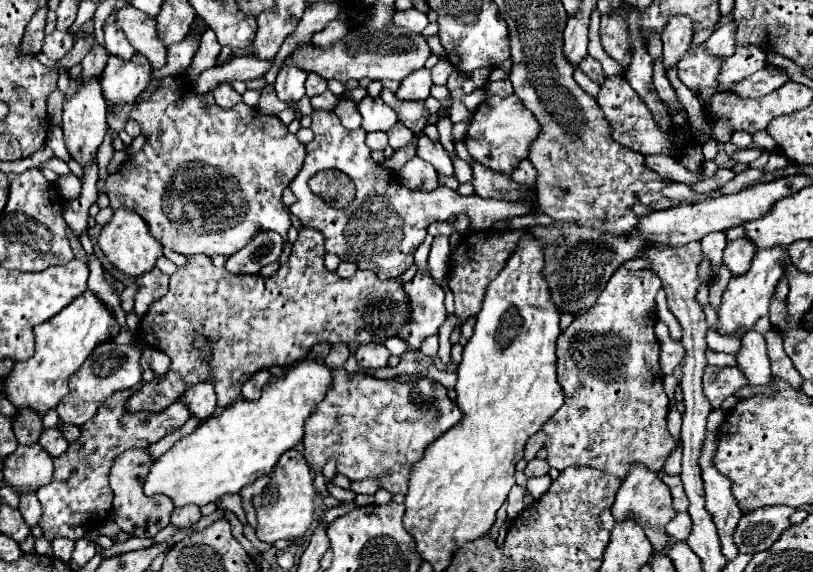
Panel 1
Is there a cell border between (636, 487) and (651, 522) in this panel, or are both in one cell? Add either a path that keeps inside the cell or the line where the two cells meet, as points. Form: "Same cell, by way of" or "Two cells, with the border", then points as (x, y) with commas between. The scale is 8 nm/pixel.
Same cell, by way of (645, 503)

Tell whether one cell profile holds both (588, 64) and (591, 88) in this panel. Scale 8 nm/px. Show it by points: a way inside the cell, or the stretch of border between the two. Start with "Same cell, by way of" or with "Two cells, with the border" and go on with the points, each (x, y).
Two cells, with the border (576, 67), (580, 68), (592, 81), (595, 81), (596, 83), (598, 83), (598, 85), (601, 86)

